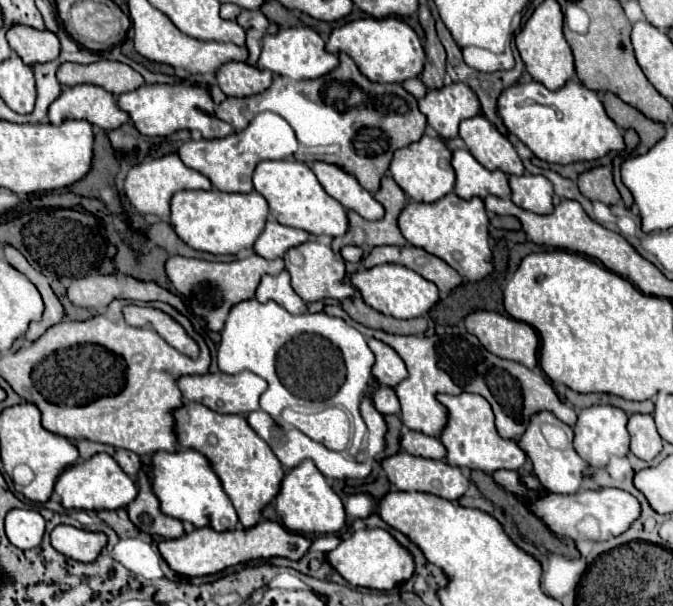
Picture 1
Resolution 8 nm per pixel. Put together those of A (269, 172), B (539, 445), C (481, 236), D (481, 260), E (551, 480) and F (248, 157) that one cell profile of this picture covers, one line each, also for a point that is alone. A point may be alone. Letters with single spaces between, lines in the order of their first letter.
A
B E
C D
F

